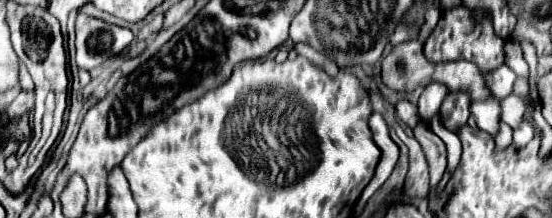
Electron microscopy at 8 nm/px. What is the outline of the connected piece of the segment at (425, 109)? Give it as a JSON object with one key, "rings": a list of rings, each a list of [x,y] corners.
{"rings":[[[438,82],[428,84],[426,90],[422,92],[420,100],[418,100],[418,114],[420,114],[420,118],[430,122],[438,114],[438,108],[440,108],[440,104],[444,102],[444,98],[448,94],[450,94],[450,88],[446,84],[439,84]]]}

